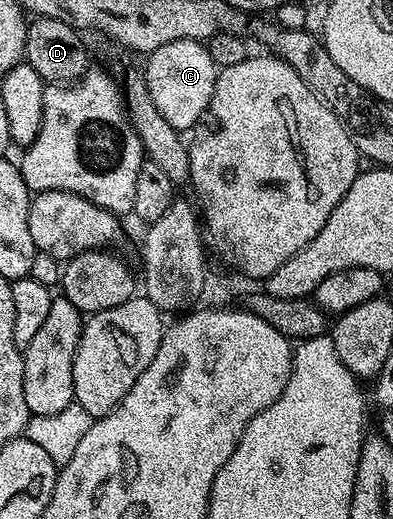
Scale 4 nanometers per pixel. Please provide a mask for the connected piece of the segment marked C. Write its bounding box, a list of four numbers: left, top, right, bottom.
[142,38,218,131]

